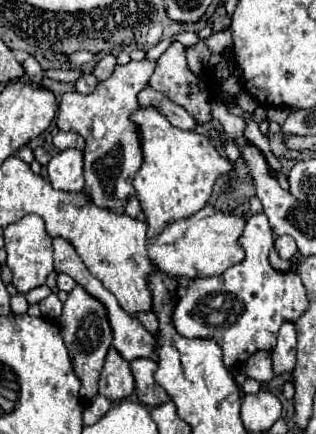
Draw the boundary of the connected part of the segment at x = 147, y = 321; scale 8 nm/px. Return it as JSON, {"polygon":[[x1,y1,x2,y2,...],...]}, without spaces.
{"polygon":[[149,309,149,311,145,311,145,313,137,313,137,319,143,323,143,327,145,327,149,333,153,333,153,335,159,333,159,321,157,321,157,315,155,315,153,309]]}

